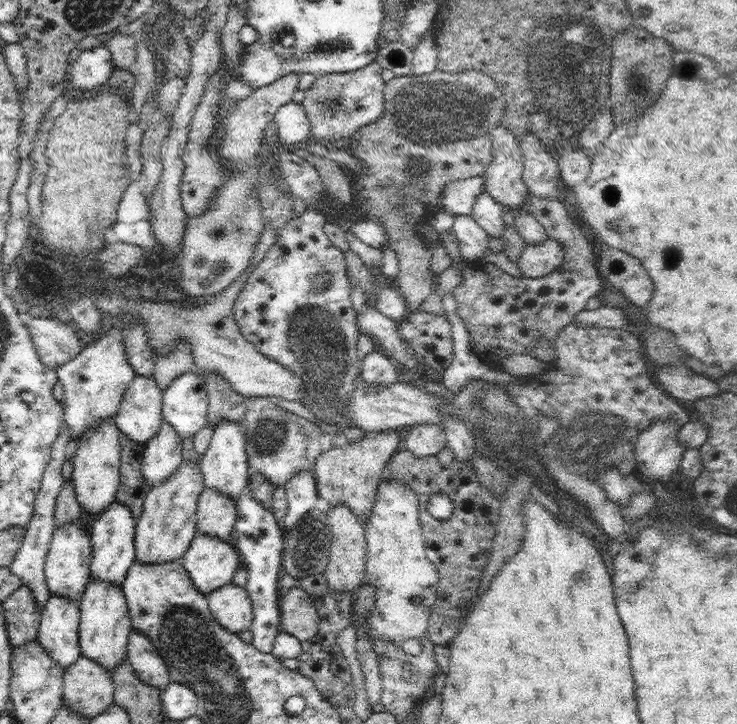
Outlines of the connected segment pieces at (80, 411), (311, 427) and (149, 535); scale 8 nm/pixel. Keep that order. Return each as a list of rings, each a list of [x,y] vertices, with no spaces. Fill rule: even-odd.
[[[112,328],[98,341],[88,344],[70,362],[60,366],[57,372],[58,380],[63,384],[64,396],[64,420],[71,429],[73,440],[67,457],[72,457],[71,451],[77,439],[88,429],[95,428],[99,420],[113,420],[119,410],[124,392],[134,380],[136,371],[126,357],[126,342],[124,332],[120,328]]]
[[[264,396],[248,398],[243,427],[250,470],[260,472],[274,486],[286,486],[296,471],[315,470],[316,460],[322,453],[322,433],[317,424],[292,412],[278,409],[274,400]]]
[[[185,461],[178,466],[176,473],[150,489],[139,522],[136,523],[136,561],[154,564],[182,558],[197,532],[197,504],[204,489],[199,464]]]

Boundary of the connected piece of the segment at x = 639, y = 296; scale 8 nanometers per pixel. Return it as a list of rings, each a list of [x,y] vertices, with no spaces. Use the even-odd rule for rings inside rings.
[[[602,242],[601,248],[602,250],[597,257],[597,268],[600,276],[605,277],[607,282],[616,287],[624,300],[638,307],[646,307],[652,298],[654,283],[644,265],[632,254],[616,250],[616,248],[606,245],[605,242]]]

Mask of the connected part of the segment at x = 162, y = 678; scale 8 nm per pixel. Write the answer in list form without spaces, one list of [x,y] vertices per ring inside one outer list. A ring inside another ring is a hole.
[[[134,628],[128,637],[128,661],[144,683],[164,690],[172,682],[158,649],[148,639],[148,635]]]

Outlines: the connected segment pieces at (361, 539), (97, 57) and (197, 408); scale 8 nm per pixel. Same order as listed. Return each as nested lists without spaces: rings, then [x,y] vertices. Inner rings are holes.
[[[344,503],[331,506],[327,514],[332,540],[324,577],[326,577],[328,587],[332,591],[336,591],[336,593],[350,592],[352,594],[354,590],[358,590],[364,584],[367,555],[364,528],[358,519],[358,515]]]
[[[103,44],[91,50],[84,50],[68,68],[68,80],[75,89],[92,90],[106,86],[115,65],[110,50]]]
[[[197,370],[182,373],[162,392],[162,415],[180,438],[196,435],[208,425],[209,395],[205,377]]]

